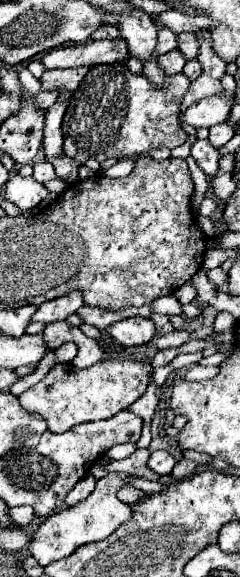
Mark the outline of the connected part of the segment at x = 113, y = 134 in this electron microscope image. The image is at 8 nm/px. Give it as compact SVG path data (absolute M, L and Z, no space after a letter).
M126 63L92 67L80 83L80 89L72 93L62 119L64 153L78 163L86 163L88 159L102 163L110 157L138 157L150 149L174 149L182 145L188 135L178 125L178 111L188 85L190 79L184 73L168 77L168 83L156 89L144 75L130 73Z

